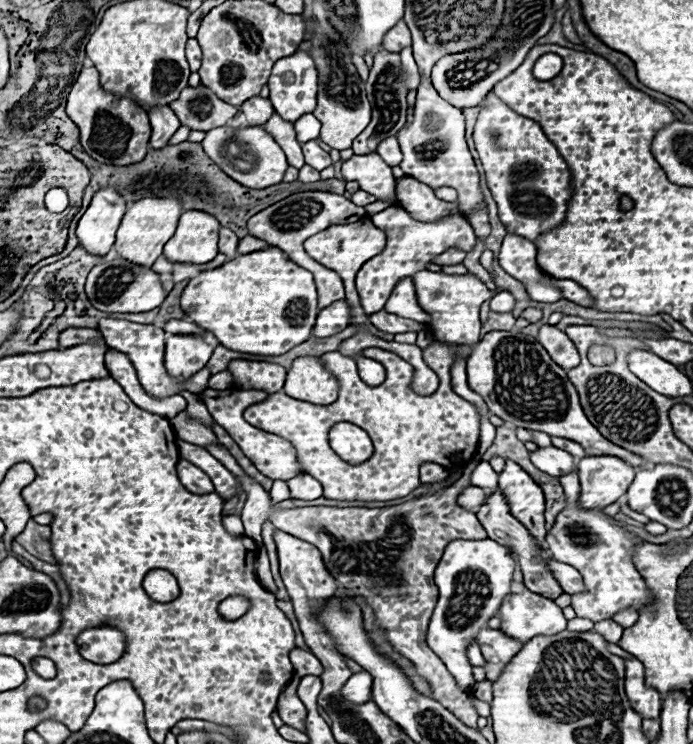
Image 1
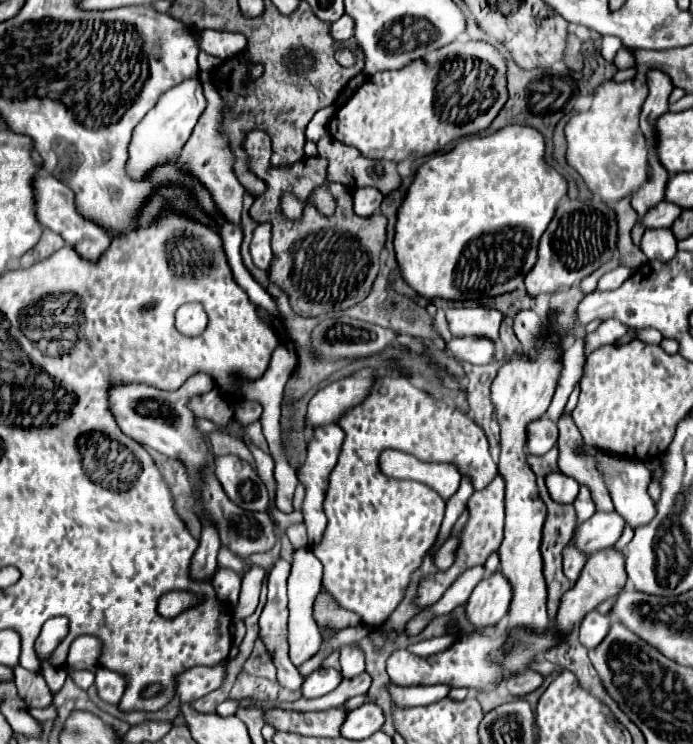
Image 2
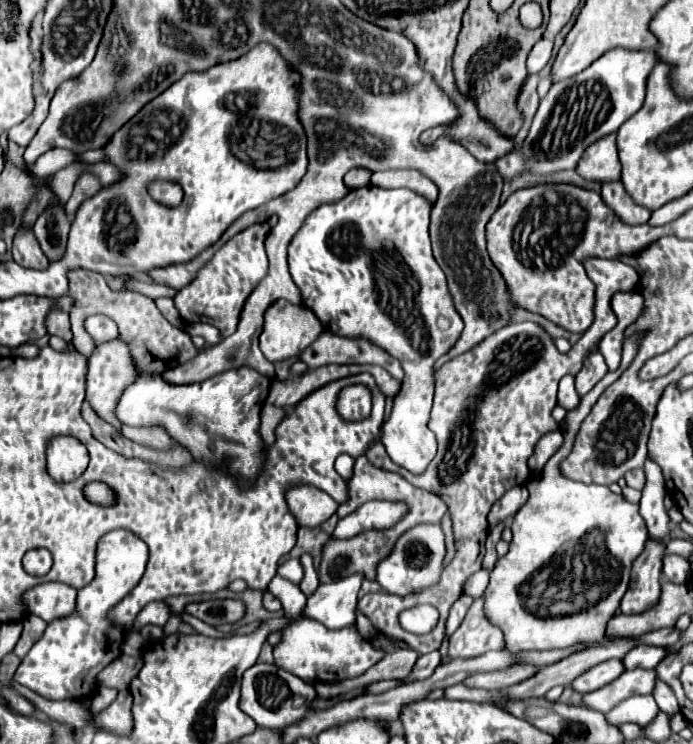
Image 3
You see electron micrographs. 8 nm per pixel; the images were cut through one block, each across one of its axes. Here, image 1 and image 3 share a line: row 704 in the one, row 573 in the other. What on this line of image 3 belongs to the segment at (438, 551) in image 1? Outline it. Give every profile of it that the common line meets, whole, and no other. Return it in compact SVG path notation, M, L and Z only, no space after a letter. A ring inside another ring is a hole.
M586 258L582 264L586 268L588 278L596 284L596 320L590 330L586 330L584 336L566 354L560 354L556 350L552 336L546 334L540 324L510 324L498 330L498 334L492 334L492 338L486 338L486 342L480 342L474 350L460 354L438 370L432 418L428 424L438 438L438 454L424 474L414 476L408 470L398 468L390 460L390 456L386 456L382 442L375 442L366 452L366 458L374 466L388 472L396 472L418 488L426 488L434 494L438 490L452 516L458 550L454 560L442 572L442 582L438 586L432 586L422 594L412 594L406 598L376 592L366 594L358 600L358 608L374 622L378 630L408 642L420 654L428 654L440 648L446 634L446 618L450 606L462 596L464 582L482 568L484 542L488 530L486 516L492 504L502 498L508 488L520 484L520 468L528 466L528 458L534 454L536 442L544 434L560 428L560 424L550 416L552 408L556 406L556 390L560 378L566 374L578 374L588 350L598 342L598 338L602 338L608 330L616 326L616 314L610 306L612 294L618 290L632 290L638 284L636 268L620 260ZM418 604L432 604L440 610L438 626L426 636L410 634L398 624L400 612Z

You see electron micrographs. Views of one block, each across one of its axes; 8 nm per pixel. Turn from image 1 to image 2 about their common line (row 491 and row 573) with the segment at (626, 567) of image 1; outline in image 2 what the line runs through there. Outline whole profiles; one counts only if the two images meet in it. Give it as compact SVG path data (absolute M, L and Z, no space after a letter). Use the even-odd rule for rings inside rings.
M566 546L566 550L564 550L564 574L572 584L578 580L584 564L586 564L586 556L582 552L578 552L574 546Z

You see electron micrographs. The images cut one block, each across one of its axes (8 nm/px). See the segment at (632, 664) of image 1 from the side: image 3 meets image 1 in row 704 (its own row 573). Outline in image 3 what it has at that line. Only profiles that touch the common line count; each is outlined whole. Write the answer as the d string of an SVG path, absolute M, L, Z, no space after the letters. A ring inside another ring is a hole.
M648 540L644 552L636 558L632 566L630 588L620 604L620 610L624 614L642 614L658 604L664 546L664 542Z

